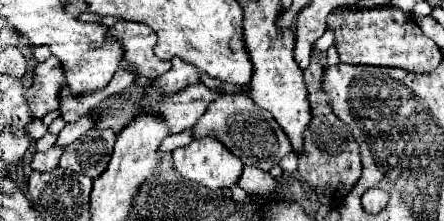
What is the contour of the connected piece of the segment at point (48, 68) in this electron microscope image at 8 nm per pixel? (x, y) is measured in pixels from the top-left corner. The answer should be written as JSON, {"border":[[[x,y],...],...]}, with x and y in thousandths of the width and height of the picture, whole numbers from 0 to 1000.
{"border":[[[110,258],[88,285],[74,321],[74,376],[56,421],[65,511],[74,538],[97,538],[106,511],[133,493],[128,412],[146,385],[146,348],[133,294],[133,267]]]}

